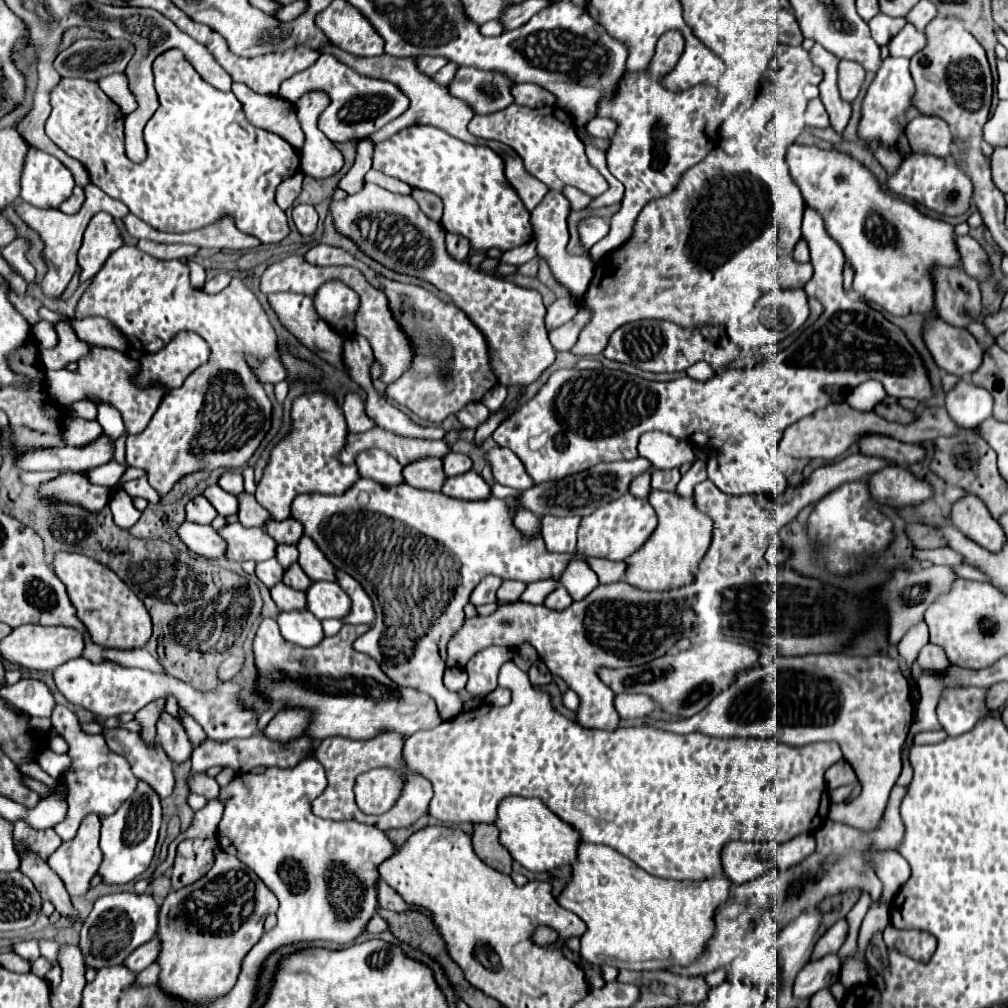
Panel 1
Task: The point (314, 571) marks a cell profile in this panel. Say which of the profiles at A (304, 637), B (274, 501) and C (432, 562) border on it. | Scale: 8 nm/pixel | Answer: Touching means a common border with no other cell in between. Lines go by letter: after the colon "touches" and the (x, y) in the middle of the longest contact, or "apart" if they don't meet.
A: apart
B: apart
C: touches (320, 550)

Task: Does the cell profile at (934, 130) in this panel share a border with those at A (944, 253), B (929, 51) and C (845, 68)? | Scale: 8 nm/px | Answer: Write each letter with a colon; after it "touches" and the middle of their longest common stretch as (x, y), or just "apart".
A: apart
B: touches (944, 121)
C: apart

